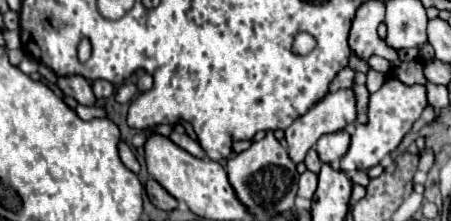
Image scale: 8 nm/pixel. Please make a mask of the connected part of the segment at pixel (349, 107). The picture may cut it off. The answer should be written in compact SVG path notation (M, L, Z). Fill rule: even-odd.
M340 89L326 95L318 105L314 105L306 115L298 117L286 129L288 153L294 163L302 163L306 153L316 145L316 141L326 135L346 127L346 123L356 121L356 99L352 89Z

